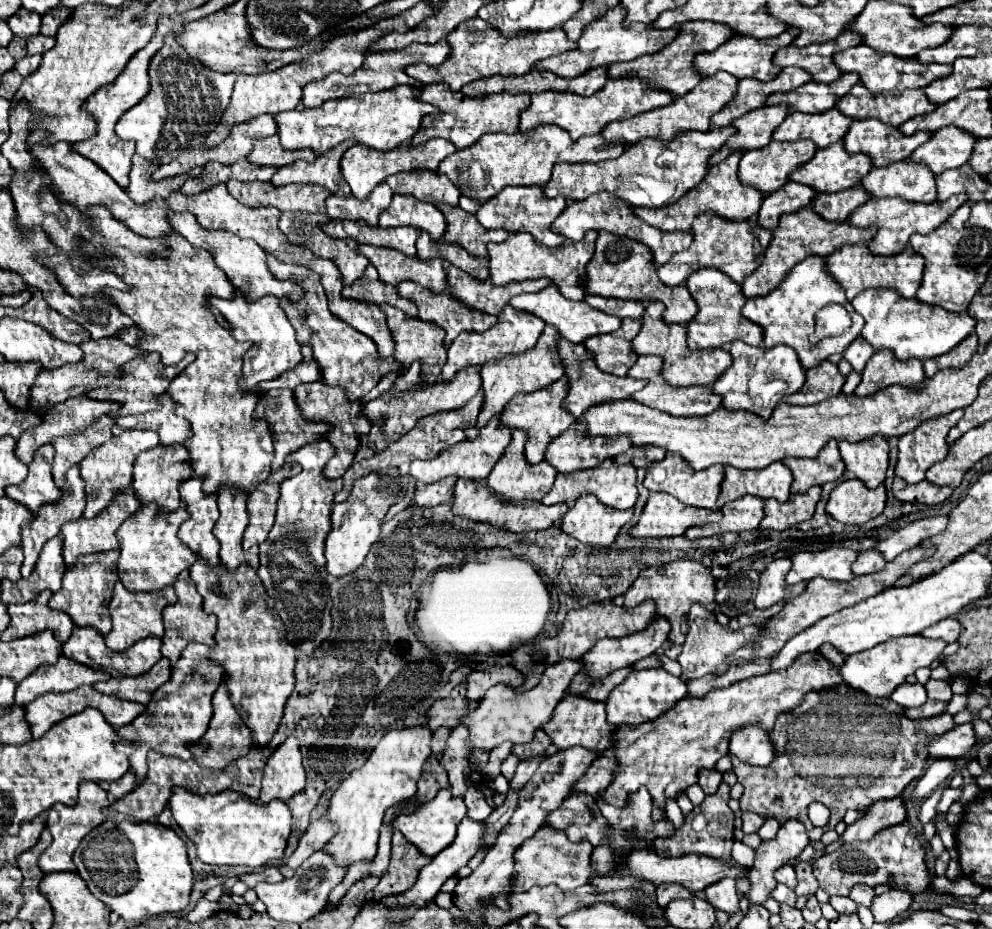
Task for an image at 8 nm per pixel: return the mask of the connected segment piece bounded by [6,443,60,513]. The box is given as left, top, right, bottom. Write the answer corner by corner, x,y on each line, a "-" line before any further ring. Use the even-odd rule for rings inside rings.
42,445
28,465
28,477
20,485
10,485
6,495
26,505
32,513
36,513
36,509
40,509
44,503
54,503
60,497
60,489
52,479
52,457
52,445

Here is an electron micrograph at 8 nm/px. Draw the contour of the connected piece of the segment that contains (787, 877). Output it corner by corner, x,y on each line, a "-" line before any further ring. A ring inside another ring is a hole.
784,865
779,868
775,872
774,877
778,883
784,883
784,885
788,885
791,889
794,889
794,885
797,883
794,867
791,865

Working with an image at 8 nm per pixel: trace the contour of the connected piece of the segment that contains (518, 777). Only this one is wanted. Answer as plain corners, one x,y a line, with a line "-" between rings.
522,761
522,763
518,765
518,769
516,769
514,777
508,781
510,789
520,791
520,789
522,789
522,785
524,785
532,775
534,775
534,771
536,771
536,767
538,767
538,763
540,763
540,761

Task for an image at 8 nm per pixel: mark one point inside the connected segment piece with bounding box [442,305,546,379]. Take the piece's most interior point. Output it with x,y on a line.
516,331

